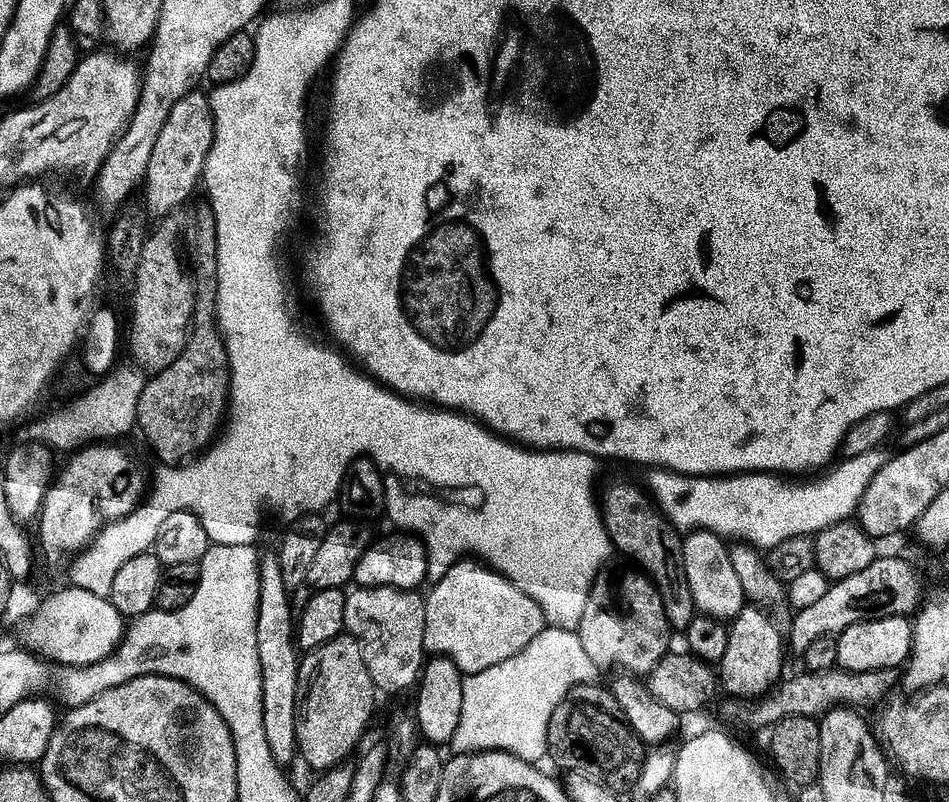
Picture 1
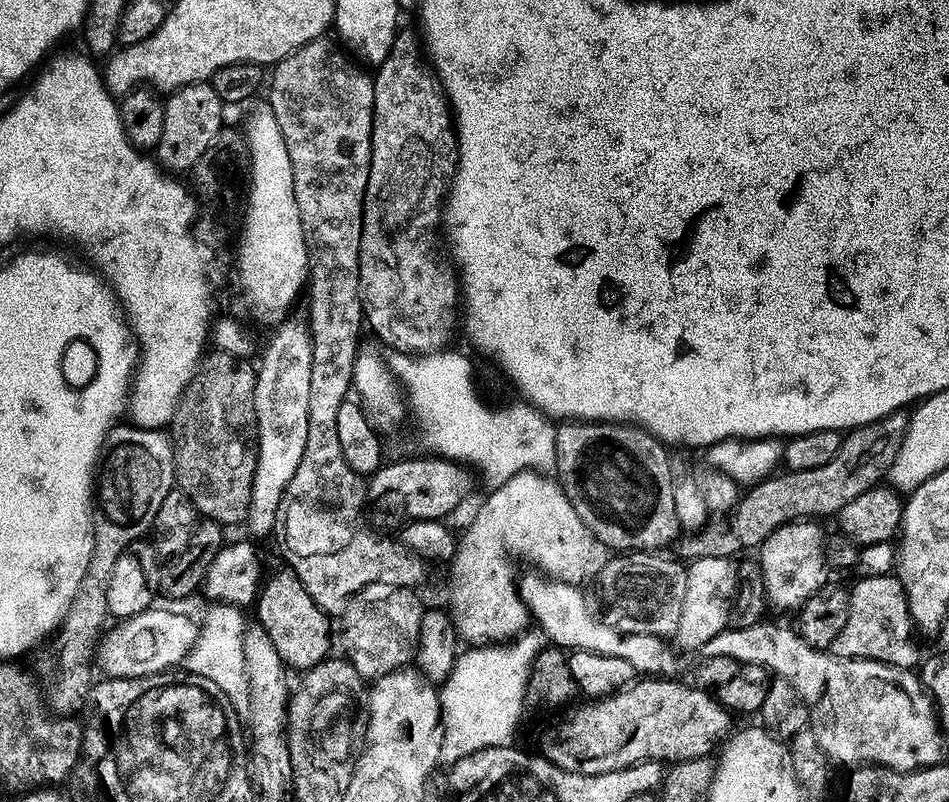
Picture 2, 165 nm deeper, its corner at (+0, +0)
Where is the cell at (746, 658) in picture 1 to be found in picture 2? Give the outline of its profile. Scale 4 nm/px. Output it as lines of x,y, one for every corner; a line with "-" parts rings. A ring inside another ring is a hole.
795,522
788,523
776,532
770,534
766,538
763,545
758,549
758,567
761,575
764,577
765,594
767,603
774,609
781,608
784,612
799,613
806,602
810,602
810,598
814,598
814,594
818,594
818,590
822,590
824,585
829,583
830,567
825,556
826,532
819,528
816,522

